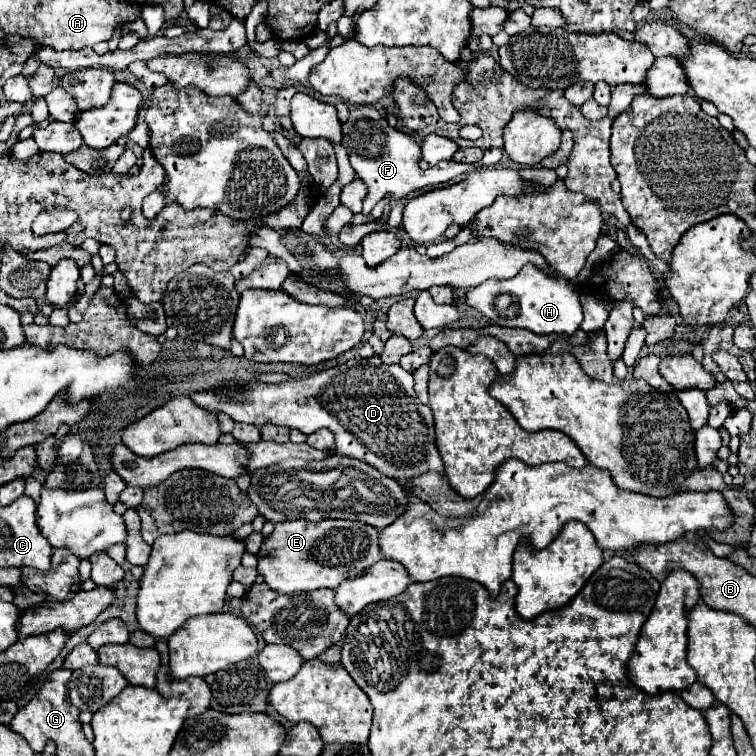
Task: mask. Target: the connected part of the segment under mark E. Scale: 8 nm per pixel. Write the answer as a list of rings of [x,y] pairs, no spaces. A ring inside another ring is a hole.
[[[291,520],[275,524],[275,530],[263,540],[257,572],[277,594],[313,592],[319,588],[335,590],[343,580],[363,574],[379,562],[379,532],[373,526],[353,520]]]

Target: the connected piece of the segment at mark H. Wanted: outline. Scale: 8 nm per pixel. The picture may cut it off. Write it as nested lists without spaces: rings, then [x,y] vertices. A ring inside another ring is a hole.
[[[533,264],[523,266],[523,270],[517,276],[513,276],[505,282],[489,280],[489,282],[483,282],[481,286],[475,286],[473,290],[467,290],[465,304],[475,308],[477,312],[481,312],[483,316],[487,316],[493,324],[507,326],[507,328],[525,328],[525,330],[531,330],[541,336],[543,334],[573,336],[579,330],[579,324],[583,320],[583,310],[579,304],[577,288],[561,276],[551,276],[543,270],[537,270],[537,266],[533,266]],[[501,294],[511,296],[511,308],[509,308],[507,316],[501,316],[495,310],[495,300]]]

